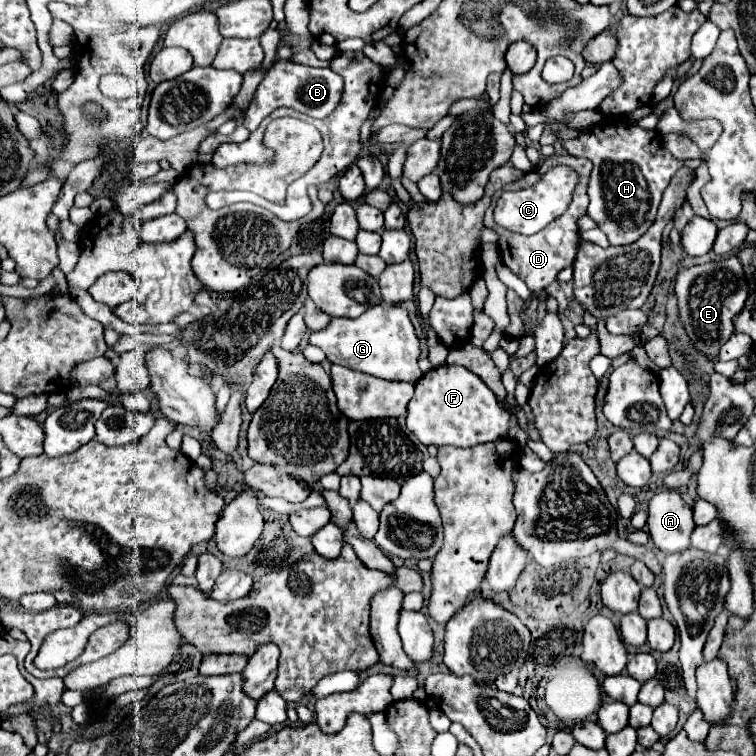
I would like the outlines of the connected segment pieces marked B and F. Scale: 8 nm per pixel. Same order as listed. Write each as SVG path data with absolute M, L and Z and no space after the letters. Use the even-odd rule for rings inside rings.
M277 60L275 66L263 78L263 82L257 86L251 106L243 116L243 126L247 126L253 132L265 116L269 116L273 110L281 106L295 108L311 118L327 118L339 104L341 88L343 88L343 78L335 74L331 68L311 68L311 66L293 64L289 60Z
M439 366L417 380L415 396L407 410L407 430L425 446L471 448L507 436L509 412L499 408L497 396L467 368Z

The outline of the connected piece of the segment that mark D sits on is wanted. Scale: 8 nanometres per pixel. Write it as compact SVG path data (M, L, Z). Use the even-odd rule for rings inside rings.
M553 154L553 156L545 158L535 170L527 172L527 174L521 178L521 184L523 184L523 182L535 182L549 166L555 166L555 164L573 166L573 168L579 172L581 180L579 180L579 184L577 184L577 188L575 188L575 192L573 192L573 202L569 204L567 212L561 214L557 220L553 220L551 226L543 228L541 232L537 232L537 234L533 234L533 236L523 236L523 234L515 234L515 232L507 232L505 228L499 228L499 226L495 224L495 220L493 220L493 208L495 208L495 204L497 204L499 192L493 196L493 202L491 202L489 210L485 212L485 220L483 220L483 224L485 224L487 228L491 228L491 230L495 230L495 232L499 234L499 254L501 254L501 262L503 262L515 276L519 276L519 278L527 284L527 288L531 290L531 294L543 292L543 290L557 278L557 274L575 260L575 246L577 246L577 234L579 234L575 222L577 222L577 218L581 218L581 216L587 212L587 176L589 176L589 172L591 172L591 160L587 160L587 158L569 156L569 154Z

